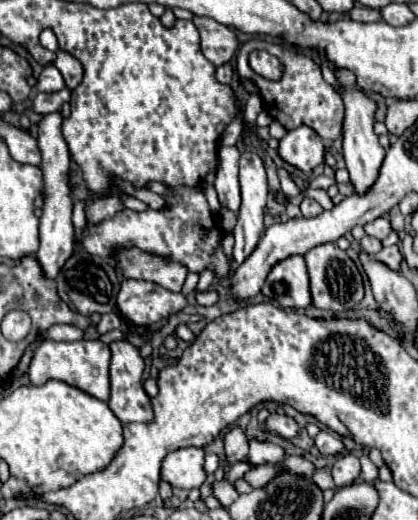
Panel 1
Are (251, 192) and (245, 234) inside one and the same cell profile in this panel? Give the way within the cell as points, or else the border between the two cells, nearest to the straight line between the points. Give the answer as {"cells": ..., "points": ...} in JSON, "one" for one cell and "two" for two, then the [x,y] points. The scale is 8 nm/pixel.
{"cells":"one","points":[[245,214]]}

